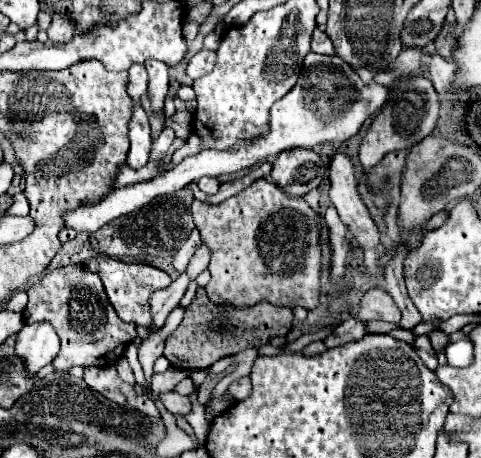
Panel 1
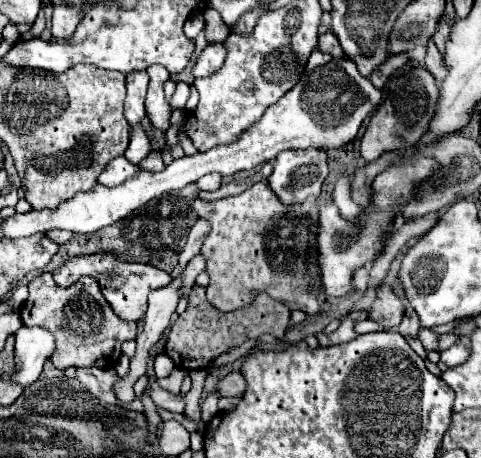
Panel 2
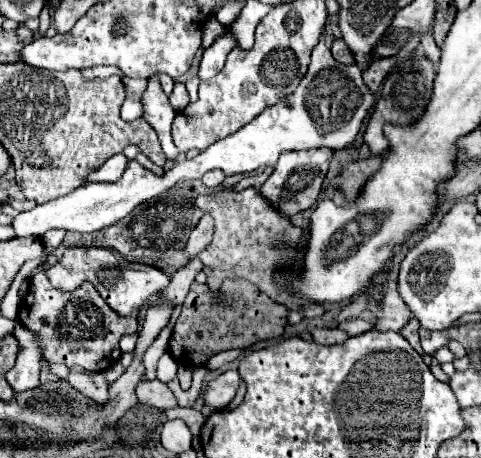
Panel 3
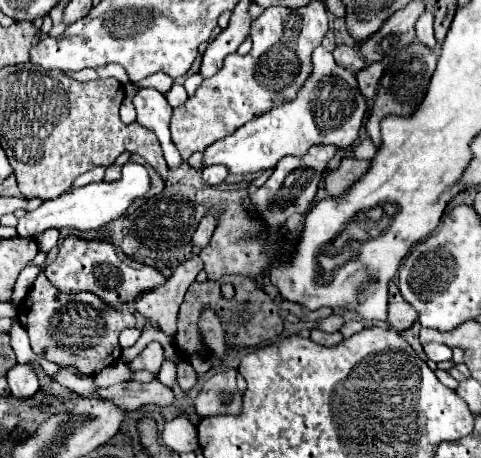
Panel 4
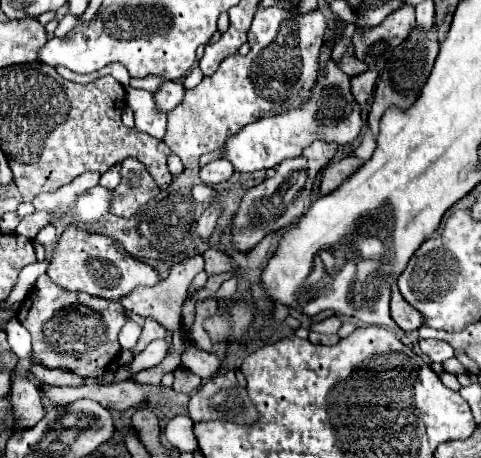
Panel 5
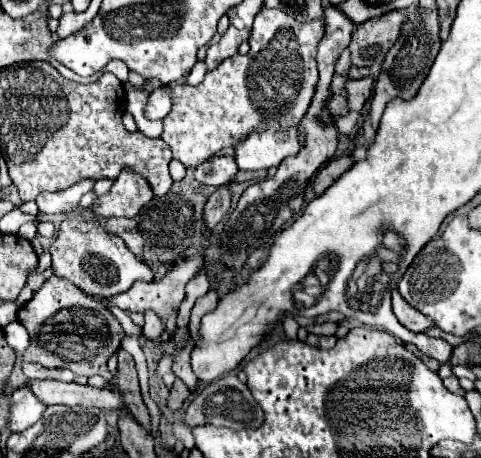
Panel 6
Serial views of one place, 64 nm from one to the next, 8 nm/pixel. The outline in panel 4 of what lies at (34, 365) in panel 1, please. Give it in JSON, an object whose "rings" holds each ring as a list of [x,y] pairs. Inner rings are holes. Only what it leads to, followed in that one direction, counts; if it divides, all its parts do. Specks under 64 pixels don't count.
{"rings":[[[16,364],[8,372],[8,384],[10,384],[10,396],[18,400],[28,400],[36,396],[36,392],[40,390],[38,378],[30,368],[30,364]]]}

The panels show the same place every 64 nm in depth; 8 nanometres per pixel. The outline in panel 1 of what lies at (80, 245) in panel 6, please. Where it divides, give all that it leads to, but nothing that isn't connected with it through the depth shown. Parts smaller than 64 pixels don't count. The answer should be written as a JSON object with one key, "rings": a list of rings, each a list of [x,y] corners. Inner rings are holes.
{"rings":[[[94,256],[86,262],[86,268],[90,272],[96,272],[102,278],[104,290],[108,294],[110,304],[114,306],[116,314],[124,322],[134,322],[136,326],[146,326],[150,328],[150,308],[148,308],[148,298],[154,290],[166,288],[171,282],[170,276],[164,270],[158,270],[154,266],[146,264],[126,264],[120,260],[114,260],[110,256]]]}

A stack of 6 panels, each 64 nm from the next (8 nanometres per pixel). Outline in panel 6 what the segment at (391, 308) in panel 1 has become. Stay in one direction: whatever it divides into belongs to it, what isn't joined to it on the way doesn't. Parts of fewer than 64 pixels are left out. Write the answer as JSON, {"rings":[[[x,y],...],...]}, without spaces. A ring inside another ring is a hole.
{"rings":[[[398,290],[392,292],[392,310],[396,314],[396,318],[400,320],[400,324],[404,324],[408,330],[412,332],[426,332],[434,326],[434,322],[424,316],[422,312],[418,312],[416,308],[412,308],[402,296]]]}

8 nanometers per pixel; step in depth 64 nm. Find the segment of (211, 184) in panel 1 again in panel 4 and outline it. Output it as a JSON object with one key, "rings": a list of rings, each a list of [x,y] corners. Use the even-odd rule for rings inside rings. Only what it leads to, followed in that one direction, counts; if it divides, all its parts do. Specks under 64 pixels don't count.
{"rings":[[[212,164],[212,166],[206,166],[202,170],[202,180],[208,184],[208,186],[216,186],[220,182],[224,182],[224,178],[228,176],[228,168],[222,166],[222,164]]]}

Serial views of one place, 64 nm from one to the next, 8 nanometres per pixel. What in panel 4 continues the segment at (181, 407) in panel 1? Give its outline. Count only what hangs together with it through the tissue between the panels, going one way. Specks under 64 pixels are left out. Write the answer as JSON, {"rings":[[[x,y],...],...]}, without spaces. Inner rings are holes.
{"rings":[[[158,380],[140,384],[140,382],[120,382],[108,388],[96,388],[96,394],[100,400],[114,402],[120,410],[132,412],[146,404],[154,406],[168,406],[174,400],[174,394],[168,386],[160,384]]]}

